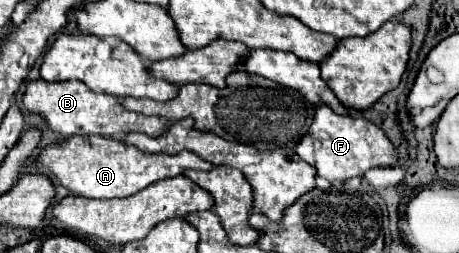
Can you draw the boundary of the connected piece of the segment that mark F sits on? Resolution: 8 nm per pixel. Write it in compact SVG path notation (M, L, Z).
M318 105L310 131L296 143L296 155L310 163L320 177L328 181L344 181L350 177L362 177L368 169L390 167L398 161L394 145L384 131L364 119L362 115L336 115L330 107Z

